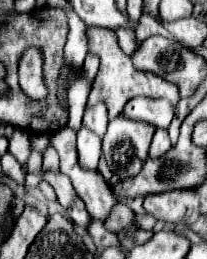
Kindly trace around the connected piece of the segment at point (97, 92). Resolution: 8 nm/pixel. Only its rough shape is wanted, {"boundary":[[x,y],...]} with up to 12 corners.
{"boundary":[[87,27],[88,53],[101,59],[87,107],[109,119],[137,95],[169,99],[179,87],[141,73],[109,29]]}

